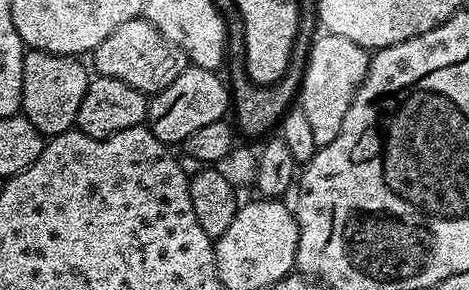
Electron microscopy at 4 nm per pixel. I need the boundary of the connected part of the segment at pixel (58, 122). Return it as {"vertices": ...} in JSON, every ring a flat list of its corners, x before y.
{"vertices":[[26,51,23,58,21,112,29,119,31,126,41,132,42,137,58,136,76,125,79,106,83,106,91,79,90,69,85,69,81,63,76,56,52,56,49,52]]}

